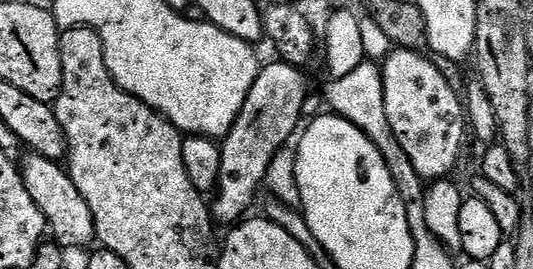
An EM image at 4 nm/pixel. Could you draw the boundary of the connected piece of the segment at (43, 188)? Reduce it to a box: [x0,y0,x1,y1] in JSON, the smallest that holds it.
[20,152,95,246]

